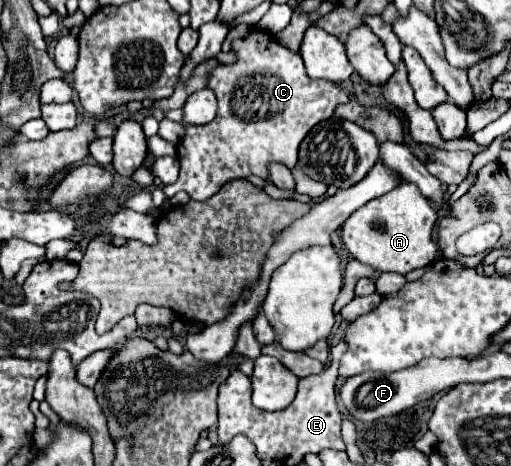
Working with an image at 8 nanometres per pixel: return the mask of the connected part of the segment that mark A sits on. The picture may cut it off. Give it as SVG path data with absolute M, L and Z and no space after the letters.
M402 182L388 194L370 200L358 208L340 228L340 236L348 252L380 272L408 274L414 268L422 268L434 262L436 246L430 240L432 226L436 222L436 210L410 182Z

